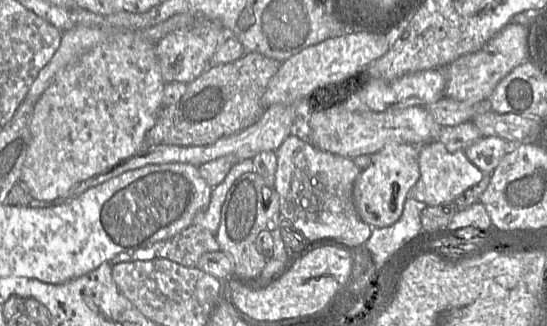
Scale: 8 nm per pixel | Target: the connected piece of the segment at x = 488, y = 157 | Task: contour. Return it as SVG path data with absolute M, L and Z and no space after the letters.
M484 135L478 141L467 147L464 150L464 154L476 167L483 172L484 175L491 175L502 158L507 153L515 149L519 144L522 143L508 142L498 137Z

